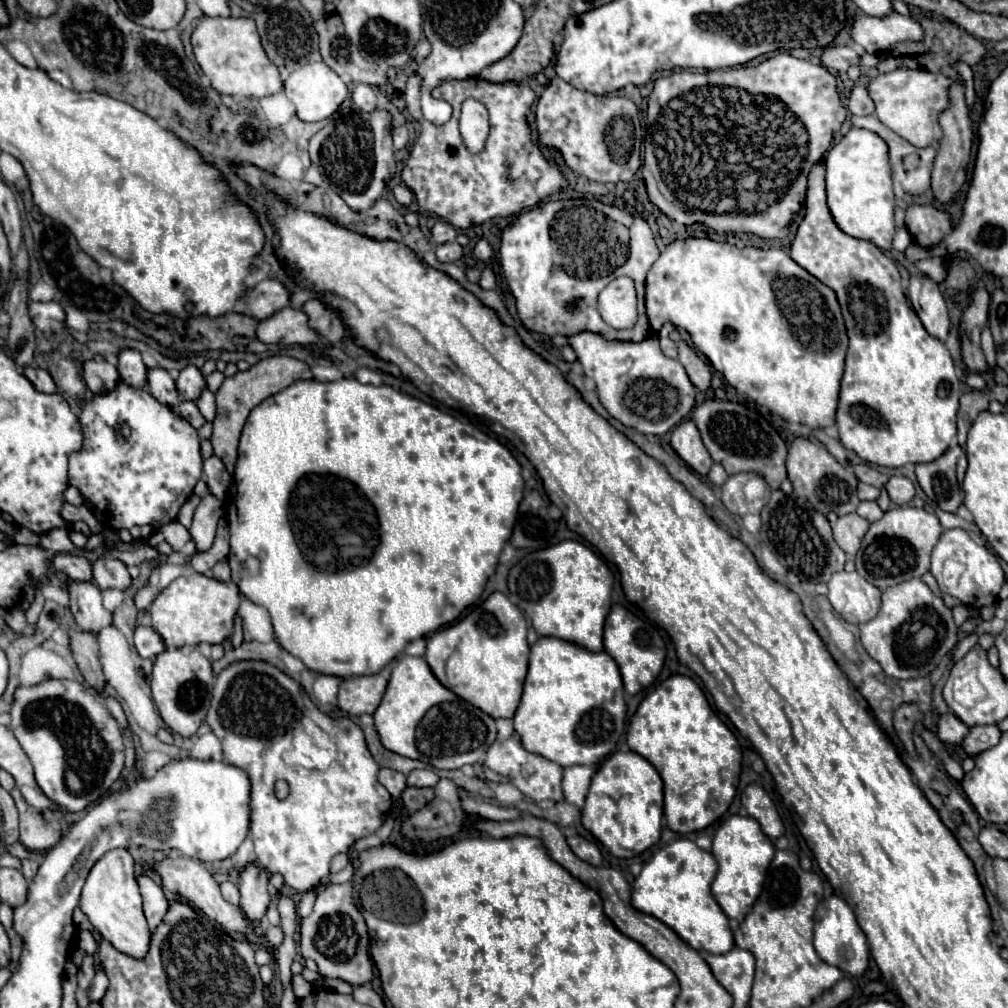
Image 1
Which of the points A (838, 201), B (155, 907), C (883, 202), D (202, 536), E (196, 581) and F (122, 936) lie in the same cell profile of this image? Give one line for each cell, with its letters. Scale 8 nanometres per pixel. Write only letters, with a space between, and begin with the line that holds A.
A C
B
D
E
F

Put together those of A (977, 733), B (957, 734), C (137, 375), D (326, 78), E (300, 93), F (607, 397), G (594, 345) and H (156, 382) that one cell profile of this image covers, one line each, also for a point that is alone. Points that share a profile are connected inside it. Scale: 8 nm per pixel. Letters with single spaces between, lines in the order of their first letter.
A
B
C
D E
F G
H

